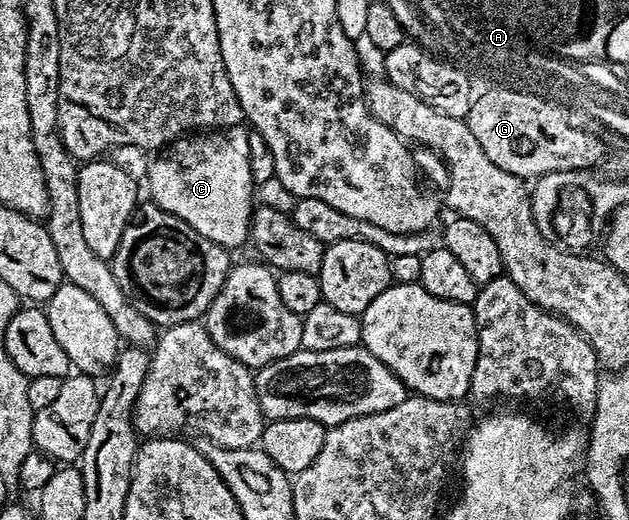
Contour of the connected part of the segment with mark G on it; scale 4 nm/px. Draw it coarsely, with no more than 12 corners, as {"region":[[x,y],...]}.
{"region":[[490,88],[466,119],[525,180],[592,170],[603,140],[567,114]]}

